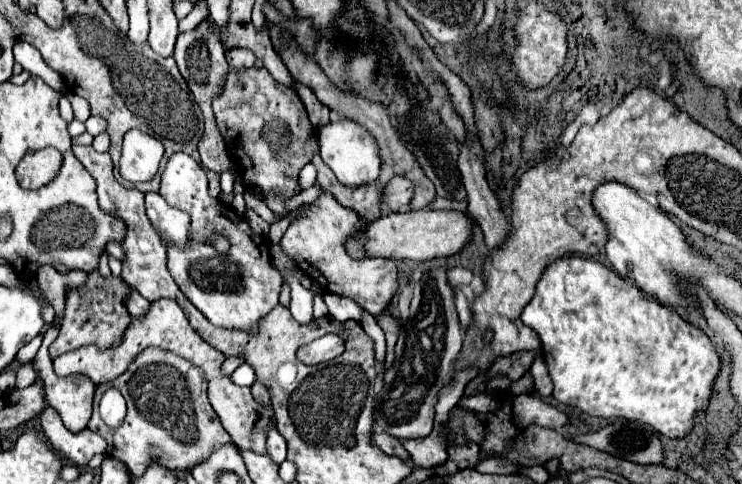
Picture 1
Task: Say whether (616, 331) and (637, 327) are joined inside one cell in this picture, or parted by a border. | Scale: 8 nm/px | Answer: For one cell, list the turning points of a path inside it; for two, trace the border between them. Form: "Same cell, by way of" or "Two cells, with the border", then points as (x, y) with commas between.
Same cell, by way of (632, 334)

